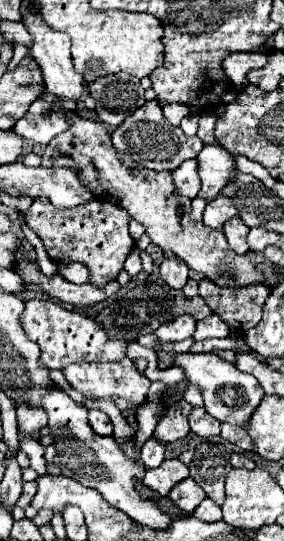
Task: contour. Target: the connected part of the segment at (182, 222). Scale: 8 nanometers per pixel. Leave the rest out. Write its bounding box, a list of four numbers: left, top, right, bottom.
[42,116,268,288]

